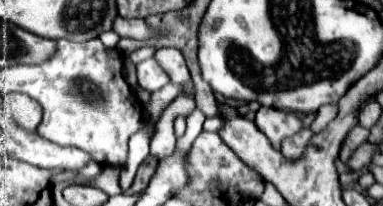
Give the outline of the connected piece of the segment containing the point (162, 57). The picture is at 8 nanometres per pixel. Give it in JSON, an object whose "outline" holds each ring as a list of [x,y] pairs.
{"outline":[[[160,47],[154,57],[162,65],[162,69],[168,73],[170,83],[182,87],[180,95],[194,97],[196,89],[194,89],[194,83],[192,83],[192,77],[190,77],[190,71],[186,67],[186,61],[184,61],[182,53],[178,49],[174,49],[174,47]]]}

